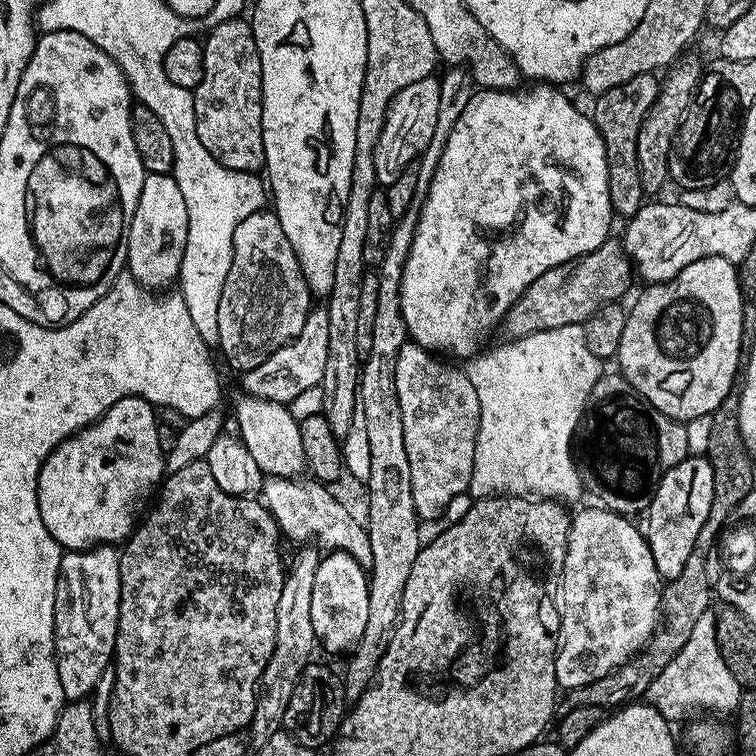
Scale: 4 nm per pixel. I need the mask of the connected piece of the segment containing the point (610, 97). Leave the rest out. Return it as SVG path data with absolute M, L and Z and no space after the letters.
M651 72L638 74L614 90L606 90L595 97L596 105L590 108L592 121L602 134L608 159L608 181L610 182L610 202L617 217L631 218L646 203L646 193L642 190L642 174L638 174L638 130L650 110L650 106L660 97L661 81Z

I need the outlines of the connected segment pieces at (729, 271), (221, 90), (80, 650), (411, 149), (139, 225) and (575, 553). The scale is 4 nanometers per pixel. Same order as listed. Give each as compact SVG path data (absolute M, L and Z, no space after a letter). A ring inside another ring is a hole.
M707 256L690 266L686 266L686 270L682 270L673 280L667 280L665 284L649 284L643 290L645 292L633 304L630 304L628 308L626 330L622 330L622 342L616 351L615 359L617 361L620 360L620 365L618 365L620 375L627 378L630 386L634 386L634 390L638 390L640 396L647 398L653 406L658 410L662 410L662 414L666 414L670 418L681 422L693 422L692 420L698 419L699 416L704 416L704 418L711 417L721 402L733 392L735 384L732 383L735 380L737 383L738 373L742 368L742 352L740 356L740 347L744 344L746 333L743 322L744 295L740 289L740 274L737 265L733 261L721 256Z
M237 18L227 20L221 24L211 25L208 37L203 37L204 46L204 73L202 74L202 82L198 82L198 86L194 90L194 114L196 115L196 129L198 130L198 138L202 138L202 146L206 146L206 150L210 150L210 154L214 154L214 158L222 166L233 168L239 172L259 173L264 168L264 147L262 146L262 62L258 58L258 46L254 42L254 34L252 33L252 25L247 19Z
M112 546L65 551L60 558L54 602L56 665L65 701L91 697L102 672L113 663L119 609L120 552Z
M431 75L422 82L413 82L410 86L406 86L406 90L402 90L394 97L388 108L382 138L378 138L378 146L374 146L377 185L387 186L395 182L404 173L404 169L413 167L419 161L420 153L426 150L426 146L430 146L434 126L438 126L439 93L439 79Z
M147 173L142 182L134 218L130 222L126 265L127 271L143 288L168 290L177 283L182 254L186 250L187 229L186 202L182 198L182 190L178 190L176 179L170 174Z
M595 506L596 508L584 508L580 513L573 515L570 520L570 534L566 542L566 562L563 576L560 578L558 603L560 610L560 635L556 645L556 682L561 689L569 690L586 686L587 683L599 680L604 675L612 673L622 666L624 661L635 656L641 649L648 647L648 641L652 639L657 624L661 621L660 599L662 581L658 574L658 566L654 566L654 554L650 554L650 546L645 533L635 528L633 521L626 516L620 516L609 508Z

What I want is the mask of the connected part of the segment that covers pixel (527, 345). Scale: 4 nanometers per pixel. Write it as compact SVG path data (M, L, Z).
M567 324L558 326L554 330L542 330L529 336L524 336L520 340L503 342L497 348L492 348L489 352L481 351L467 361L466 371L470 378L470 383L474 386L474 391L478 394L478 406L480 407L480 425L478 426L478 438L476 439L476 449L474 450L474 474L468 483L468 492L476 498L485 496L527 496L529 498L543 498L557 502L569 502L576 500L582 493L580 483L580 469L577 461L572 461L572 435L576 432L576 427L581 427L584 419L584 408L590 398L590 390L594 390L594 382L602 375L602 361L594 354L590 354L590 346L586 346L586 334L583 324Z

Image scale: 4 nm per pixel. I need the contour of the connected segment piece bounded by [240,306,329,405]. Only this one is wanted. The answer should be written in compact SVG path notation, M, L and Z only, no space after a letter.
M322 306L313 307L302 330L291 343L280 347L260 366L241 375L241 389L247 395L287 405L303 391L319 387L324 381L326 370L328 325L327 309Z

